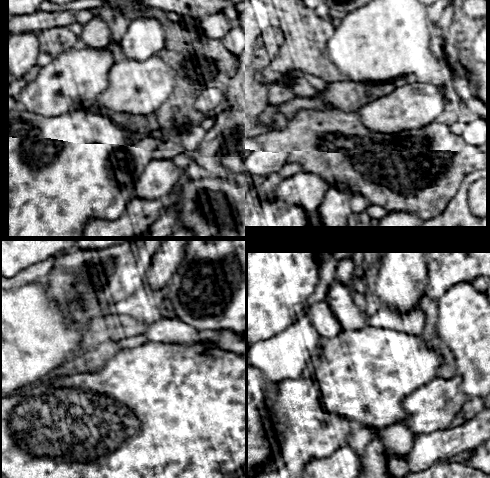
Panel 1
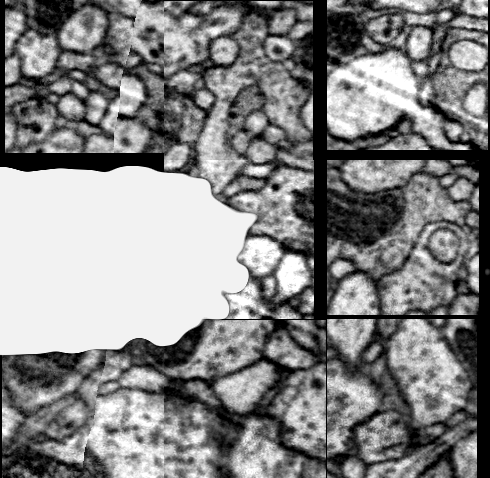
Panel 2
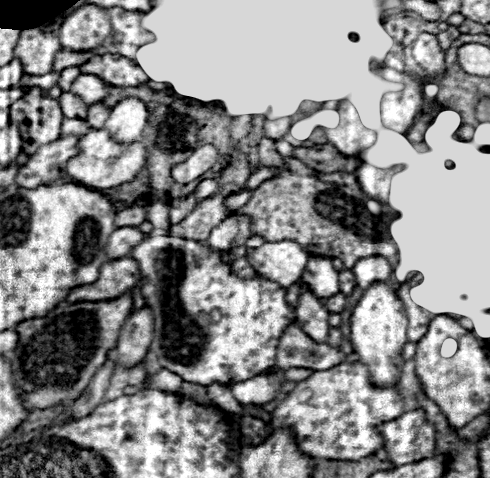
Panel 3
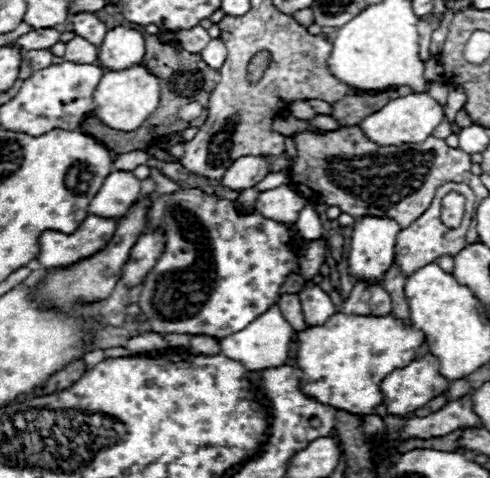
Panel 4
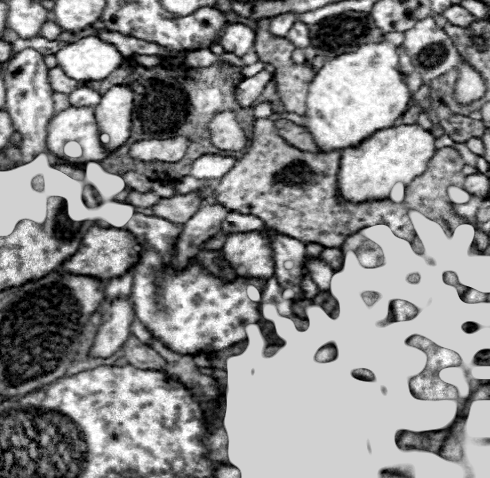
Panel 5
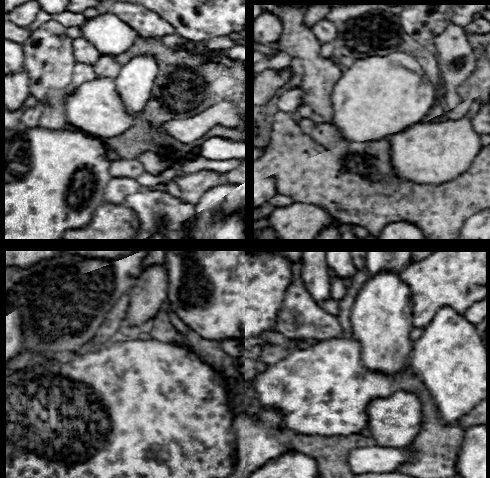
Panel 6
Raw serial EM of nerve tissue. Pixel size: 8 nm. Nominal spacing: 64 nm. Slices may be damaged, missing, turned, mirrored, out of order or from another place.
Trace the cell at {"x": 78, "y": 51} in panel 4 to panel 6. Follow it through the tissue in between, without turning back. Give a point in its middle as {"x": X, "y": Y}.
{"x": 85, "y": 53}

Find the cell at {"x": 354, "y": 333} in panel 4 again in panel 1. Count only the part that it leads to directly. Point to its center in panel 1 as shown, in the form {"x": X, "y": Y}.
{"x": 365, "y": 374}

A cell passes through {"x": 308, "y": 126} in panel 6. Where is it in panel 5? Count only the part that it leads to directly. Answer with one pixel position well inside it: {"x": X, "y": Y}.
{"x": 299, "y": 137}

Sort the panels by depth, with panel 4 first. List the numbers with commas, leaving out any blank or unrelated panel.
4, 1, 2, 3, 6, 5

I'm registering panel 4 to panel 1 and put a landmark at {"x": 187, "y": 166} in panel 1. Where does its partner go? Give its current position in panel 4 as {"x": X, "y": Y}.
{"x": 145, "y": 180}

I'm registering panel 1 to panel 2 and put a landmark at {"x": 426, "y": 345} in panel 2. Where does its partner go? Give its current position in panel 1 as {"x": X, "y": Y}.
{"x": 474, "y": 317}

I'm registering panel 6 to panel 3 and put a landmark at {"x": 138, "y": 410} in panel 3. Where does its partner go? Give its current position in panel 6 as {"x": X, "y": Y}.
{"x": 146, "y": 357}

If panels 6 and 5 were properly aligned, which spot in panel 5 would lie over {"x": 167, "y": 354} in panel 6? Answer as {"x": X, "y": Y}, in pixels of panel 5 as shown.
{"x": 142, "y": 376}

